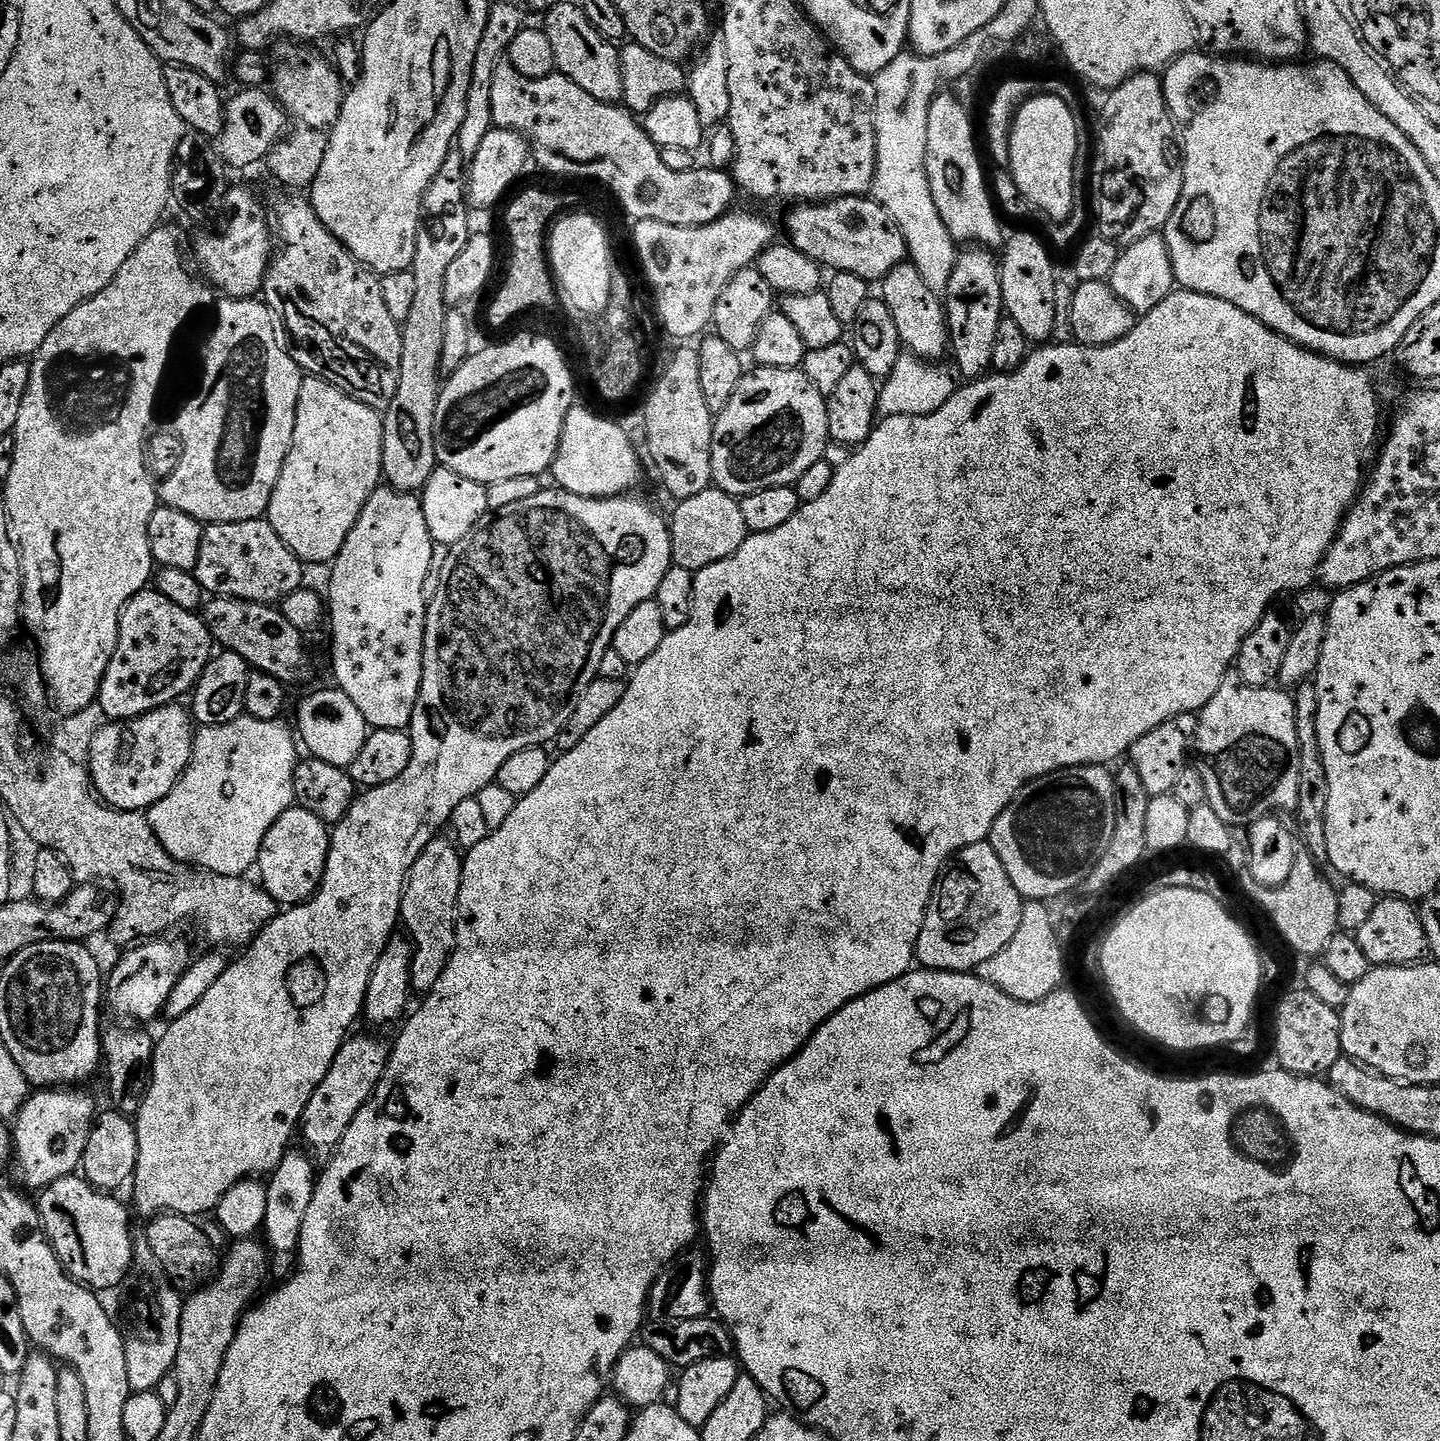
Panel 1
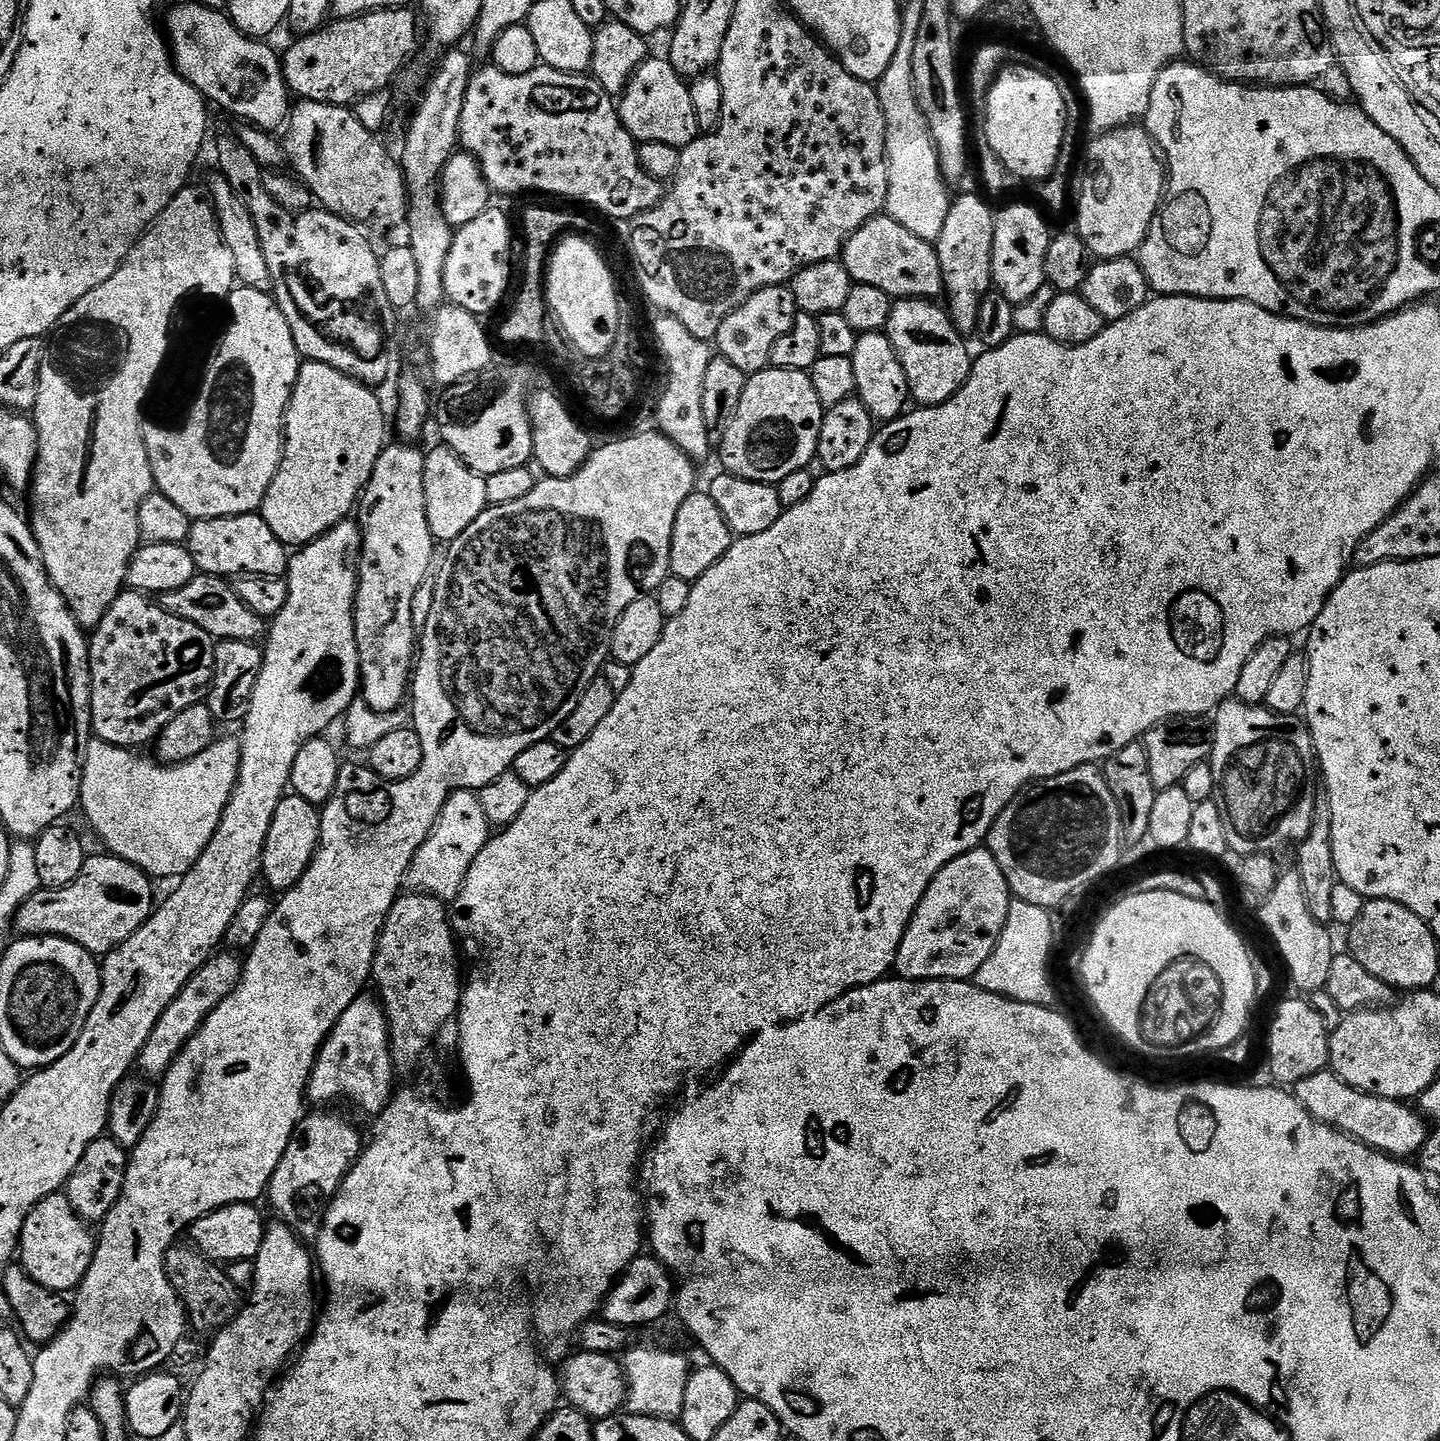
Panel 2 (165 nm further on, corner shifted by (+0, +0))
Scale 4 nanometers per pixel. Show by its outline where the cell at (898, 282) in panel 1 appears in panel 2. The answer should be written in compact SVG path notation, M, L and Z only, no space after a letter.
M897 299L890 310L886 334L906 370L908 394L917 405L938 406L958 394L972 372L973 353L968 353L965 337L952 324L952 317L932 300Z

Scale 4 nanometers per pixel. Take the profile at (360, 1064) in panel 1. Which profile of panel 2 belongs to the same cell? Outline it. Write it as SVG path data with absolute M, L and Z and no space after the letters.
M336 1110L312 1111L301 1119L294 1130L286 1146L286 1154L282 1154L282 1162L278 1162L278 1170L274 1170L266 1193L266 1200L280 1215L277 1217L308 1242L315 1241L320 1235L328 1205L338 1194L346 1174L362 1151L360 1132L346 1117L332 1112Z

